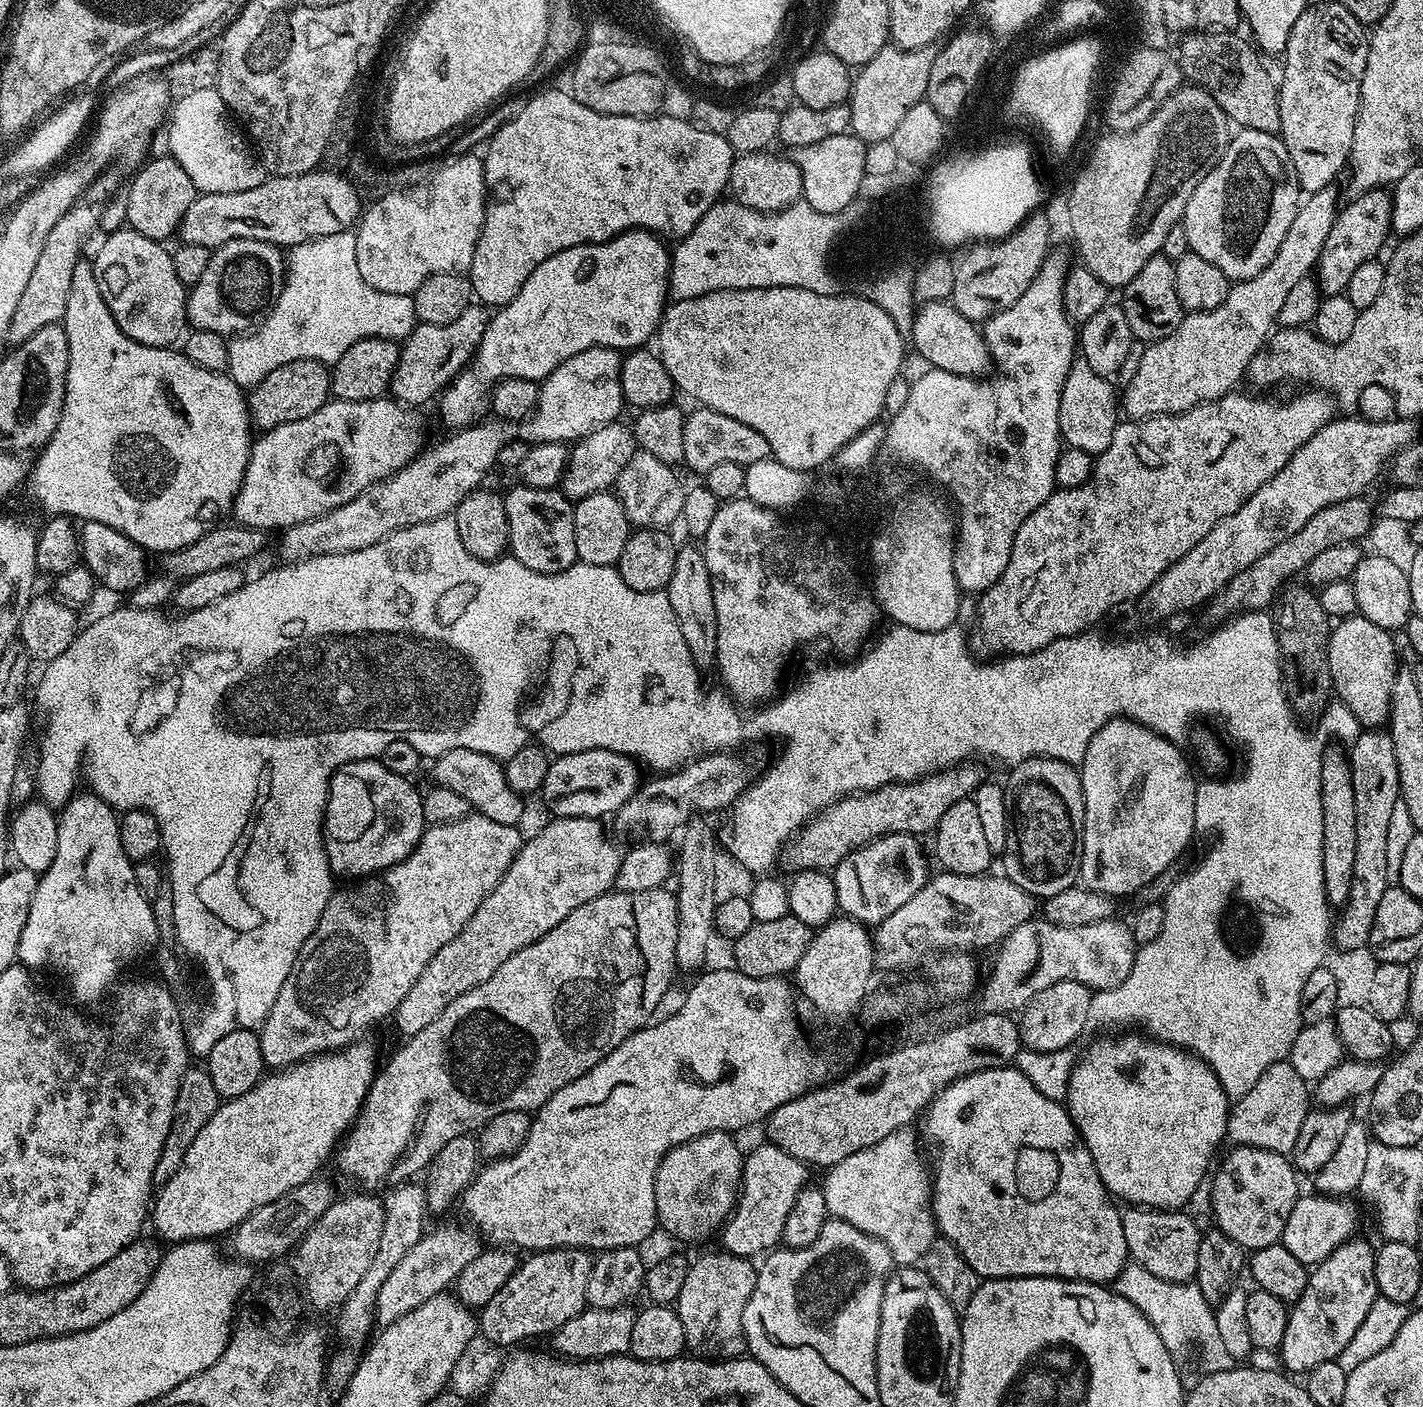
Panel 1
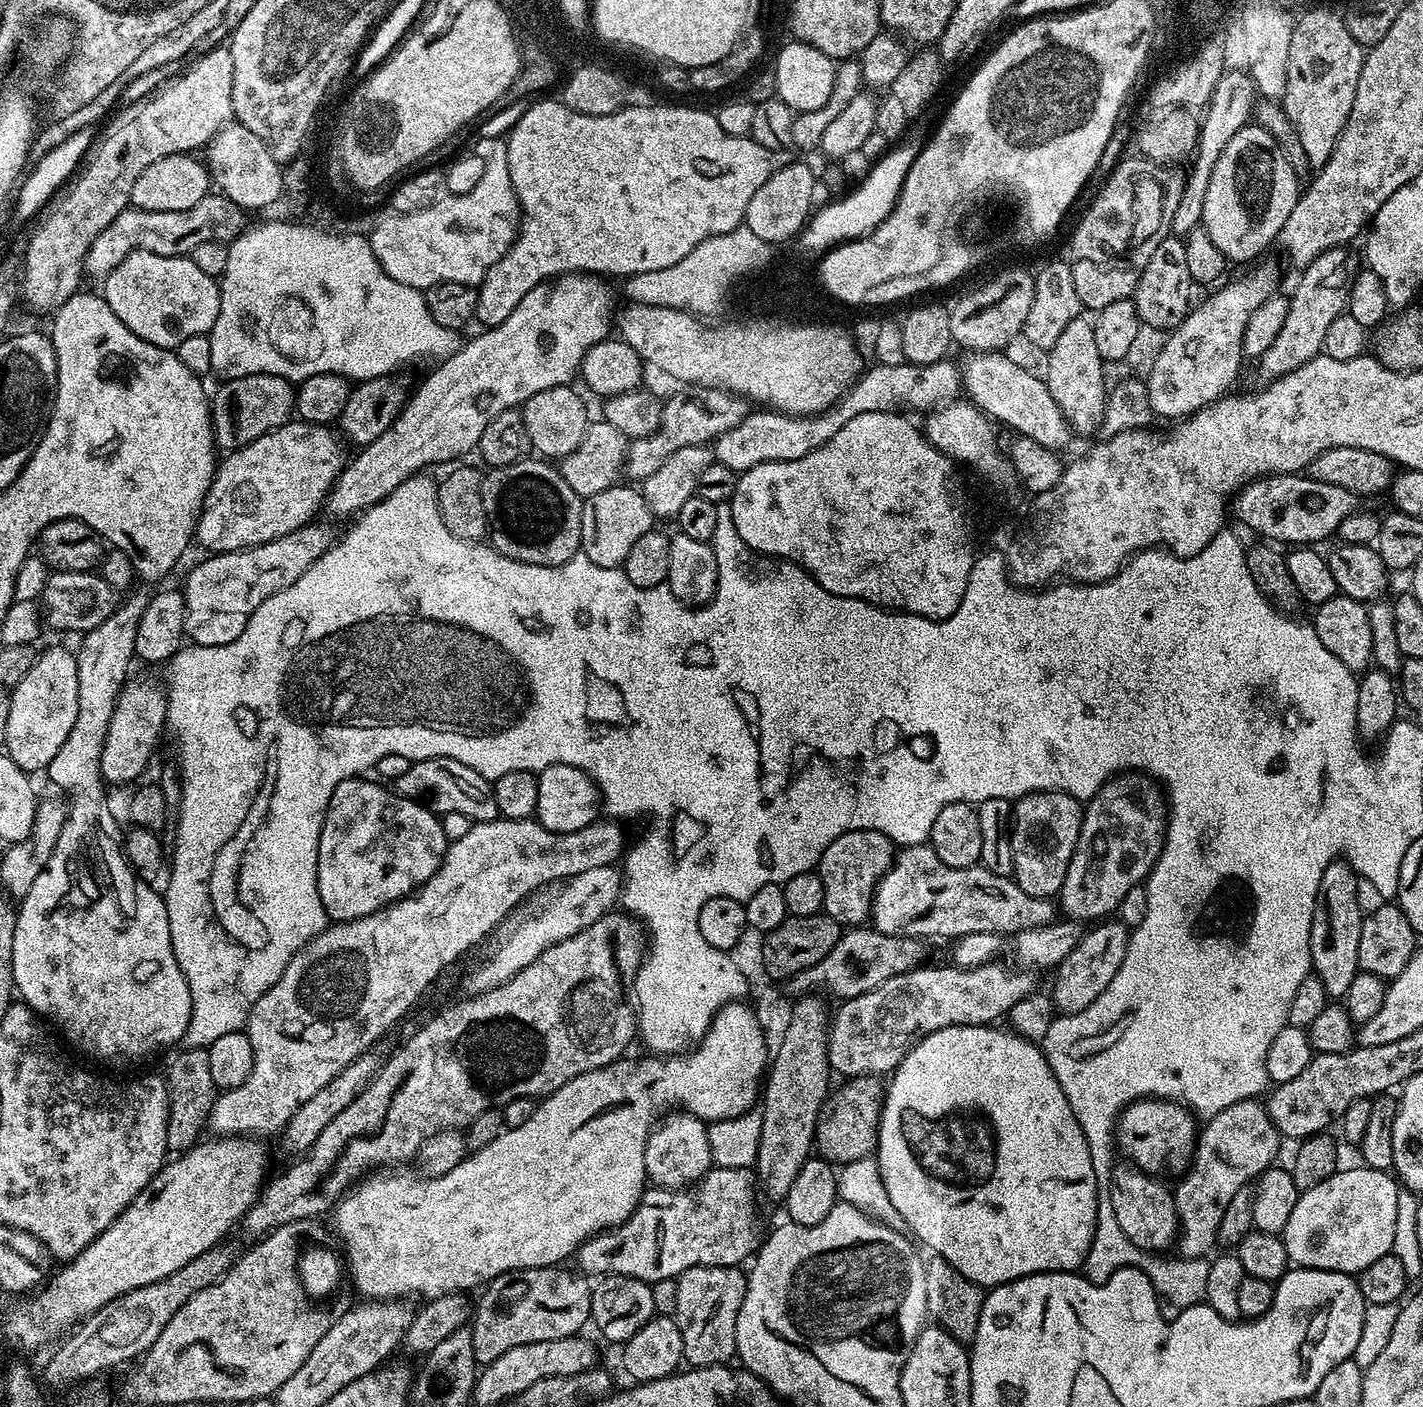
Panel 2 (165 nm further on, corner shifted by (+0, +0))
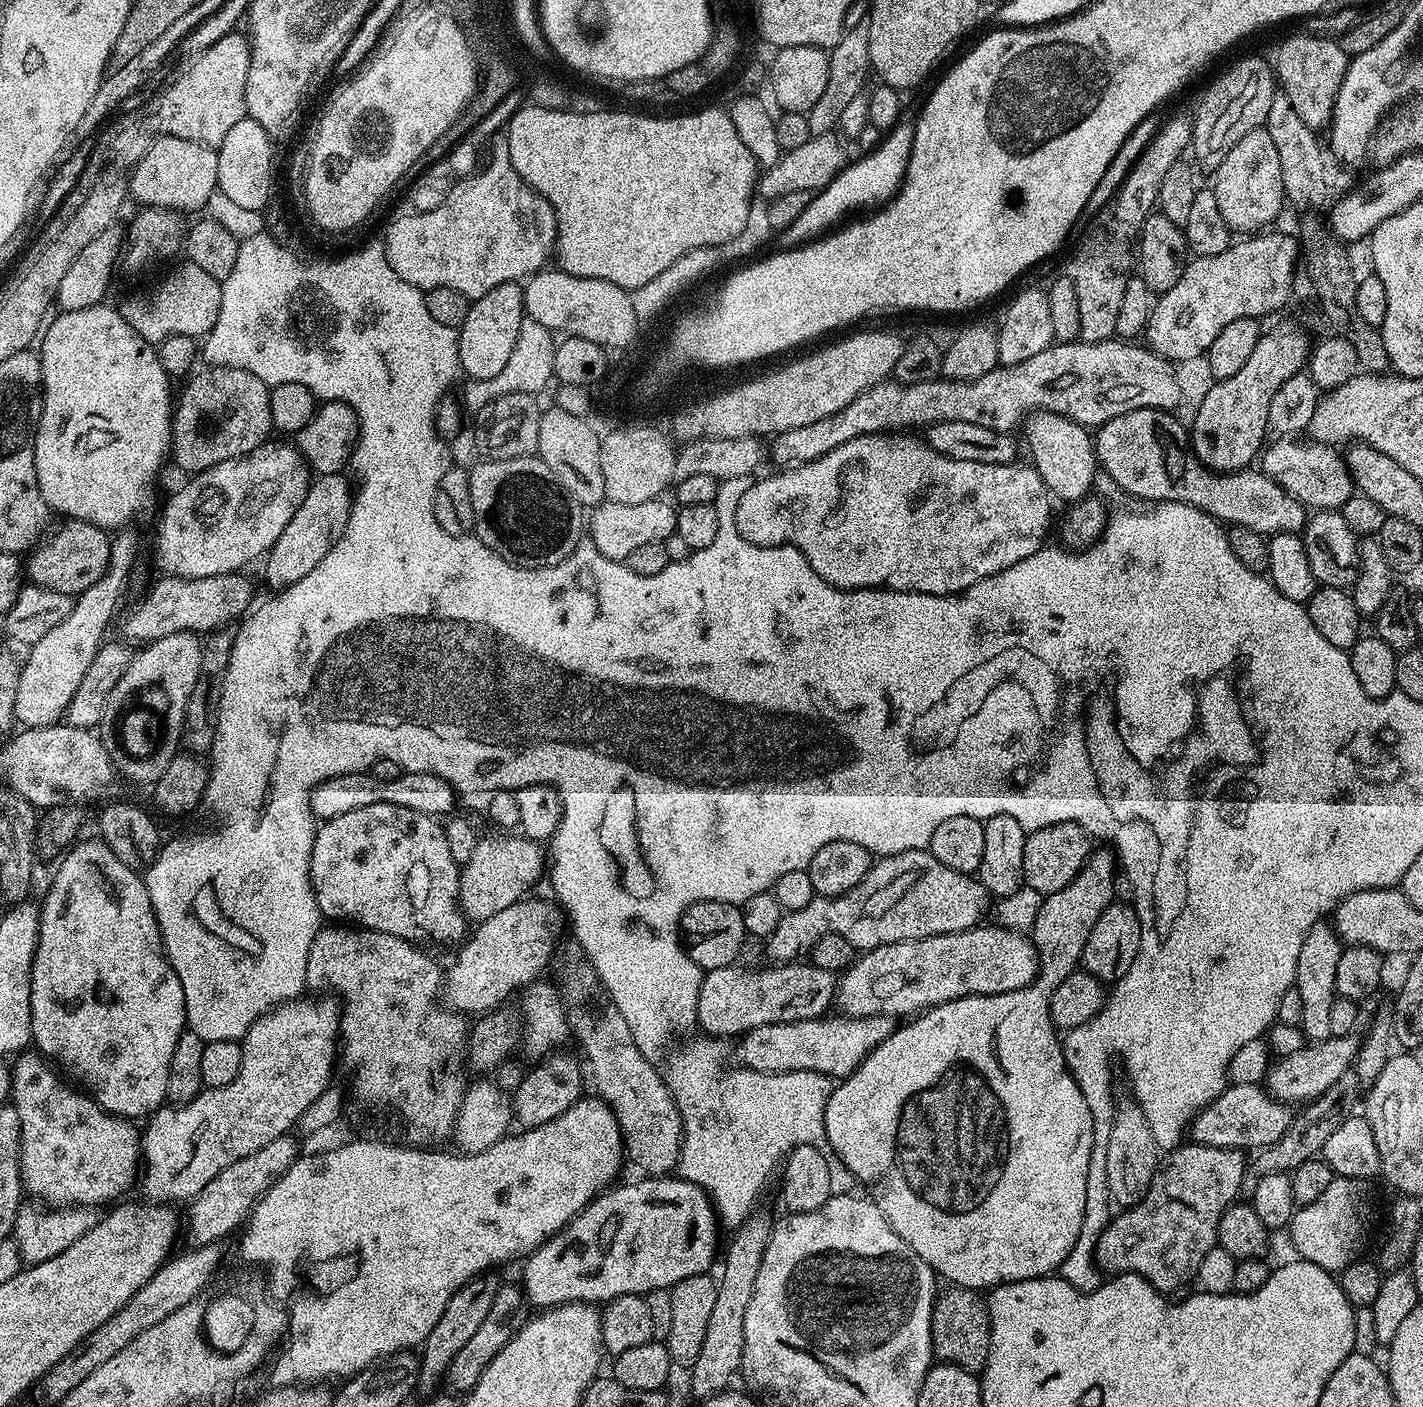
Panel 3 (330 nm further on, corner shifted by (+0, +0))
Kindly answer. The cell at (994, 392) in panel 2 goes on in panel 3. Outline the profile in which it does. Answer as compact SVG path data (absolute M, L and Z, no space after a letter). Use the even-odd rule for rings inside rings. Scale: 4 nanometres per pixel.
M1037 410L1025 419L1023 432L1028 439L1028 448L1032 451L1031 467L1036 469L1049 493L1057 501L1075 502L1085 499L1093 491L1094 474L1098 469L1096 445L1085 425L1062 414Z

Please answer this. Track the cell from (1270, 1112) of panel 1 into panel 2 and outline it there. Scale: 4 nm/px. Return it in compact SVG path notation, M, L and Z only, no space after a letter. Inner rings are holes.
M1259 1099L1234 1102L1234 1106L1226 1106L1222 1114L1207 1117L1208 1124L1199 1129L1196 1142L1196 1154L1192 1157L1191 1164L1179 1177L1180 1185L1175 1185L1174 1199L1176 1212L1180 1215L1180 1231L1178 1233L1179 1255L1183 1259L1204 1258L1212 1247L1217 1247L1219 1226L1222 1216L1229 1205L1231 1198L1238 1190L1249 1187L1259 1177L1260 1173L1267 1172L1277 1163L1276 1155L1280 1152L1282 1137L1274 1122L1270 1118L1267 1107Z

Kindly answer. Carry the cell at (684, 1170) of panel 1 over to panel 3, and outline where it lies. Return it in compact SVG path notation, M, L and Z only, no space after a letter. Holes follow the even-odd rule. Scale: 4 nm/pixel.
M576 956L560 964L559 983L562 985L563 999L568 1002L574 999L580 1003L573 1010L571 1007L568 1016L571 1035L588 1055L586 1068L590 1073L591 1083L592 1080L596 1083L595 1091L620 1123L620 1135L624 1138L627 1159L637 1160L644 1171L641 1173L649 1177L667 1176L680 1161L680 1148L684 1145L684 1127L676 1099L664 1083L657 1065L644 1057L642 1050L634 1042L630 1026L626 1026L626 1018L622 1018L620 1011L611 1006L591 1008L588 1004L582 1004L592 987L597 987L598 981L587 959Z

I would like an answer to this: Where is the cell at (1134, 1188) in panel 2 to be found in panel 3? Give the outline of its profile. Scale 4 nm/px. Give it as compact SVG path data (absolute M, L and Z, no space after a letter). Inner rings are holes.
M1129 1102L1115 1109L1114 1119L1110 1128L1110 1138L1106 1146L1106 1182L1108 1194L1113 1205L1120 1204L1121 1209L1132 1208L1150 1190L1150 1182L1157 1168L1162 1163L1162 1150L1156 1145L1154 1134L1150 1130L1150 1122L1146 1122L1146 1114L1142 1114L1139 1104Z

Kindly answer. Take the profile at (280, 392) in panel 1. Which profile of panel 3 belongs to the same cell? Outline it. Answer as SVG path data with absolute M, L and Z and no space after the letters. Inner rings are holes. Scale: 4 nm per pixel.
M208 366L205 369L205 372L197 371L187 381L189 384L185 386L184 393L181 396L179 393L174 404L170 460L182 471L188 472L187 474L205 472L218 462L250 454L259 444L265 443L269 439L268 432L273 431L270 418L270 388L262 382L262 378L250 374L250 370L238 370L230 366Z

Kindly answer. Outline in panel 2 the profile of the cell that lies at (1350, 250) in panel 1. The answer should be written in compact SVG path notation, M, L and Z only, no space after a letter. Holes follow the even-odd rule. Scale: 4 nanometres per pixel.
M1348 246L1331 248L1314 262L1310 262L1299 273L1300 281L1296 284L1296 296L1288 296L1290 311L1286 314L1286 322L1274 338L1270 350L1266 350L1258 357L1260 376L1264 382L1277 380L1280 376L1298 370L1298 366L1306 366L1315 356L1321 355L1326 338L1326 330L1334 318L1338 318L1348 306L1352 283L1358 271L1356 256Z

